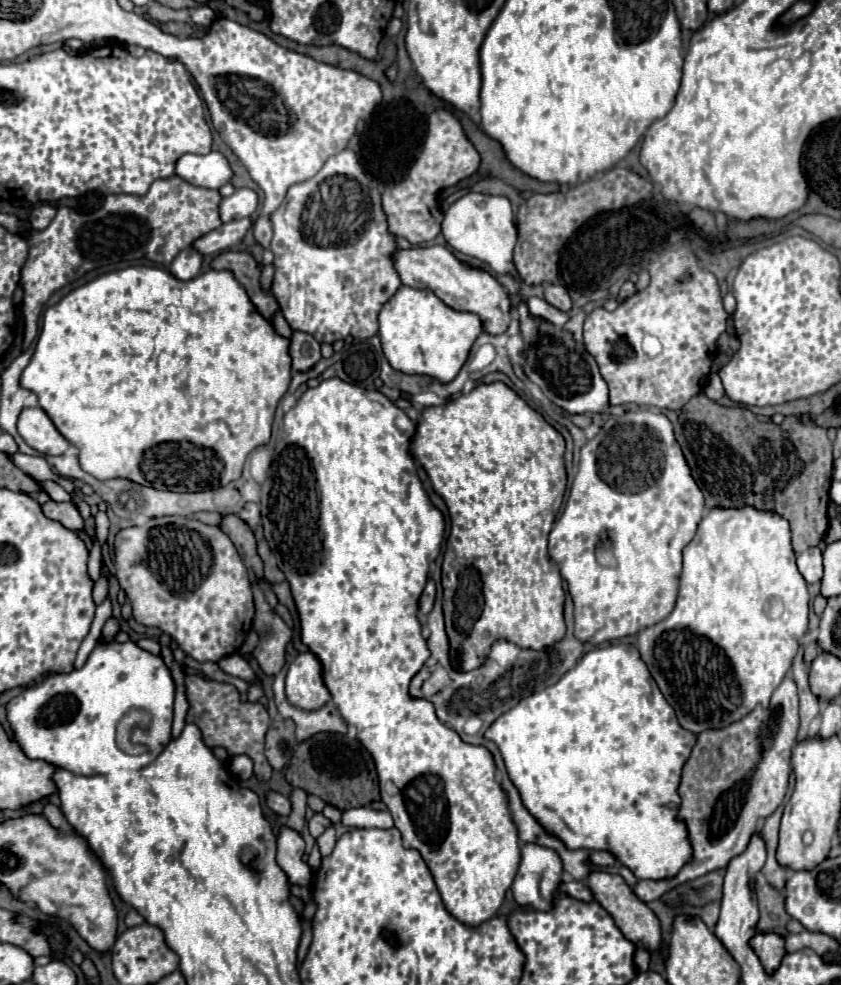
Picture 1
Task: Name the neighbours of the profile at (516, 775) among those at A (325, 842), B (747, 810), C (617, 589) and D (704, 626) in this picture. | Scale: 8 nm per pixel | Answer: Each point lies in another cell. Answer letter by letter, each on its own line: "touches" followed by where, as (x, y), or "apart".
A: apart
B: touches (680, 819)
C: touches (606, 643)
D: touches (662, 692)

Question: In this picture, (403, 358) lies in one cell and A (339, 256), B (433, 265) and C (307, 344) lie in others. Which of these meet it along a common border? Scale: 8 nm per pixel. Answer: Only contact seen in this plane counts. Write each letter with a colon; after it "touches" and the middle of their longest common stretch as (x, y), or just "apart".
A: touches (382, 308)
B: touches (446, 304)
C: apart

